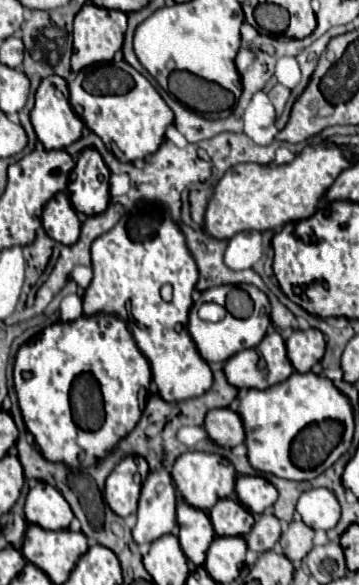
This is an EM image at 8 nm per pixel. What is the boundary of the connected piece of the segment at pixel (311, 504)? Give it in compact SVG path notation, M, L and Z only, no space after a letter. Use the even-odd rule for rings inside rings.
M313 488L301 494L297 502L301 520L313 530L331 530L339 522L339 502L327 488Z

